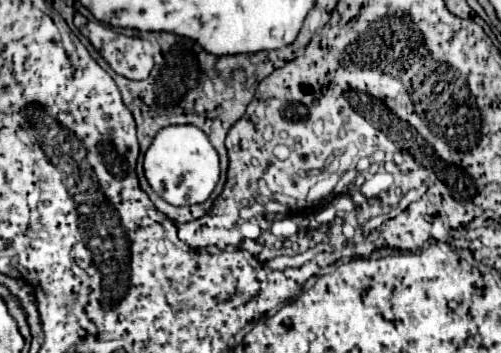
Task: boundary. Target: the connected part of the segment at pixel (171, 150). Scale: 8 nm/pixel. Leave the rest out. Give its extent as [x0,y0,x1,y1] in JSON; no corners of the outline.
[144,124,220,206]

